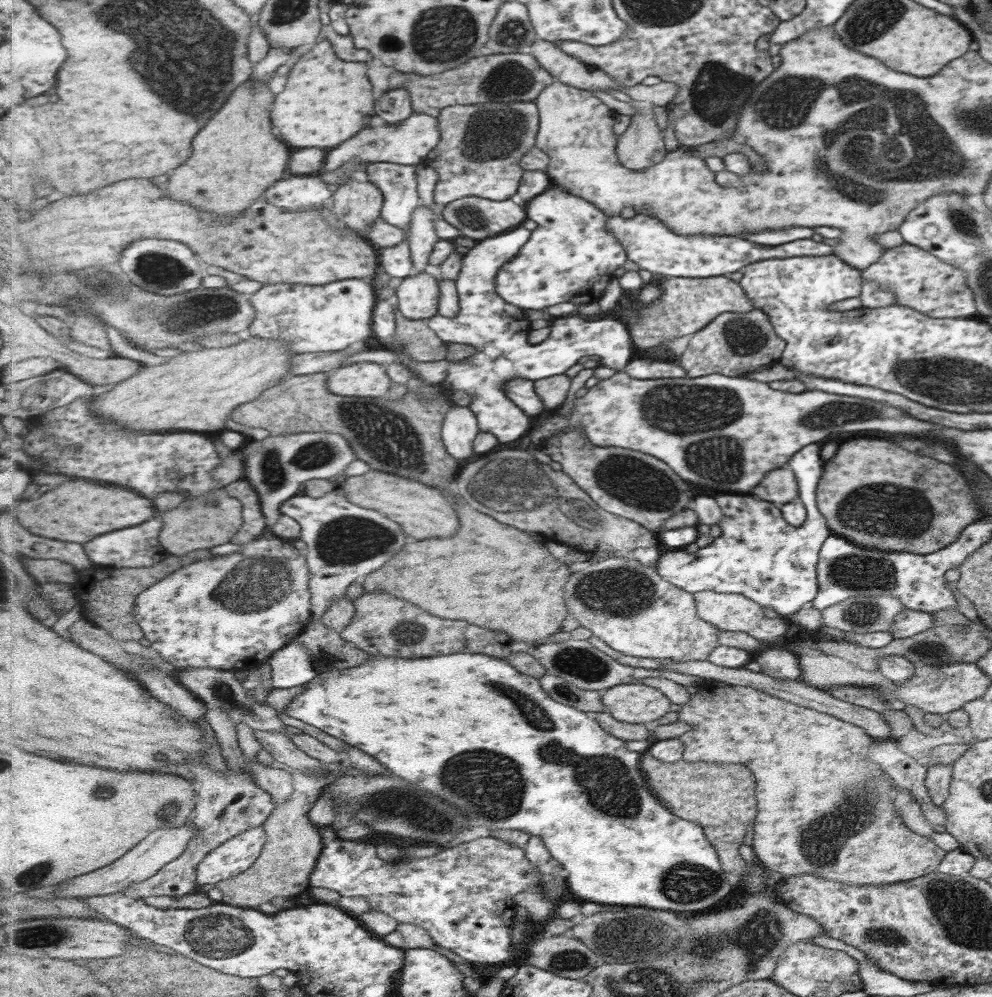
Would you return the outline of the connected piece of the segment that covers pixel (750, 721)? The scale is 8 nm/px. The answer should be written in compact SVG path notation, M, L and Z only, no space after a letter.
M704 680L697 688L696 692L690 694L690 699L684 702L678 712L678 720L690 724L691 730L679 736L684 744L682 759L687 762L708 762L707 764L743 765L754 775L757 783L754 788L754 797L757 802L758 814L755 822L752 823L753 835L751 848L754 852L758 864L761 864L768 872L778 872L782 879L789 877L799 877L799 874L812 874L818 877L842 882L846 885L890 885L899 881L910 881L921 877L924 874L936 872L939 861L946 853L937 847L933 841L926 836L910 831L902 821L902 818L893 812L893 782L891 777L875 761L868 759L868 746L875 739L862 729L852 723L835 720L833 716L783 702L779 698L767 696L763 692L753 690L754 687L744 687L739 685L728 685L719 681Z

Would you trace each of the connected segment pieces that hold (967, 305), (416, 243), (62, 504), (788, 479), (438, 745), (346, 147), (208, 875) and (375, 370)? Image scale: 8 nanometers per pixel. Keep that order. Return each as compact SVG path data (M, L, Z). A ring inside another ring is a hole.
M905 242L899 246L880 250L880 257L861 271L861 278L878 282L879 287L891 291L897 305L911 307L931 318L971 318L976 314L973 293L965 284L966 274L961 269L940 261L930 252Z
M419 205L409 224L409 242L414 260L412 274L423 273L430 264L430 256L440 241L435 220L437 214L429 206Z
M81 480L81 482L67 482L37 500L23 502L17 508L17 514L21 524L27 526L33 534L85 544L95 536L123 530L127 526L139 526L151 520L155 516L155 506L153 500L139 496L137 492L123 490L119 486L101 486L95 482Z
M775 468L765 474L762 480L754 489L749 492L753 497L761 498L765 502L775 502L776 505L783 505L798 499L797 480L791 470Z
M463 651L457 654L447 654L439 658L421 658L421 660L403 660L403 658L385 658L375 656L375 660L369 660L363 666L355 668L333 669L331 671L319 671L318 675L306 684L306 691L298 694L287 706L285 712L288 716L297 718L307 724L313 725L327 735L333 736L346 744L361 748L363 752L371 754L379 760L388 770L396 776L415 782L421 790L429 790L435 796L441 796L455 804L457 808L463 808L463 812L471 818L473 828L489 828L489 830L503 830L503 828L522 830L533 835L543 837L546 847L549 846L552 858L563 862L563 866L569 870L569 890L573 890L577 896L599 902L599 904L621 904L629 906L621 908L625 912L636 913L636 907L655 908L648 909L651 917L670 926L683 926L684 921L679 920L673 912L693 912L693 910L705 910L719 902L731 886L727 884L727 874L721 870L722 863L718 859L718 853L714 845L706 838L705 832L699 828L698 823L679 818L669 808L663 808L651 792L644 772L639 770L641 752L629 752L625 748L625 740L608 732L592 714L579 710L578 707L567 706L566 703L557 702L542 686L540 679L531 675L523 674L506 659L499 659L487 654L471 654ZM391 720L401 720L401 726L393 728L389 726Z
M414 113L398 125L390 125L385 122L382 126L374 126L363 130L363 134L357 134L351 138L351 142L343 142L343 146L331 150L331 156L327 158L327 170L335 170L345 165L350 160L364 160L364 162L392 162L400 165L416 165L437 148L441 142L442 130L440 129L439 117Z
M262 827L241 832L235 838L223 842L201 861L196 883L199 886L217 884L221 880L233 878L249 870L261 856L265 842L267 842L267 834Z
M358 362L330 371L331 392L339 396L385 396L392 378L385 365Z

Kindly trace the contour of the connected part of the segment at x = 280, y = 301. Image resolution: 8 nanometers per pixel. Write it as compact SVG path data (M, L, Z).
M350 278L326 285L279 283L264 285L250 301L256 310L249 336L289 341L295 354L335 353L373 334L377 294L366 279Z

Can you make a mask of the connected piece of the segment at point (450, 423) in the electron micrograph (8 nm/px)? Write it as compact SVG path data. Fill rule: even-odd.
M453 406L445 417L442 428L443 440L447 444L449 454L462 463L477 458L475 439L479 436L480 428L477 415L468 407Z

